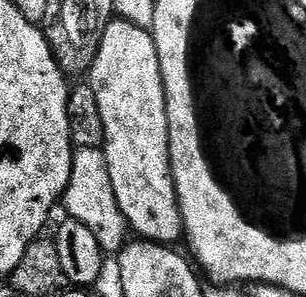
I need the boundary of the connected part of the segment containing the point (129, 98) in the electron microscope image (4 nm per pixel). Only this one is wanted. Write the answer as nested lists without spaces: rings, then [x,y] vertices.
[[[124,19],[111,20],[104,26],[102,33],[102,40],[99,43],[99,52],[97,57],[94,58],[91,70],[88,72],[87,78],[90,87],[93,89],[94,97],[99,103],[101,111],[101,119],[103,125],[103,156],[105,158],[105,167],[107,168],[109,181],[111,182],[112,193],[115,195],[115,201],[119,206],[119,211],[126,219],[128,228],[132,232],[139,234],[136,235],[140,240],[150,241],[153,243],[162,243],[164,245],[175,245],[179,238],[184,238],[185,228],[183,226],[183,213],[179,201],[179,194],[175,192],[175,177],[173,174],[173,164],[171,162],[171,154],[168,147],[168,115],[167,115],[167,96],[166,87],[163,84],[163,78],[160,73],[160,61],[157,57],[155,40],[152,38],[150,32],[143,29],[130,21]]]

